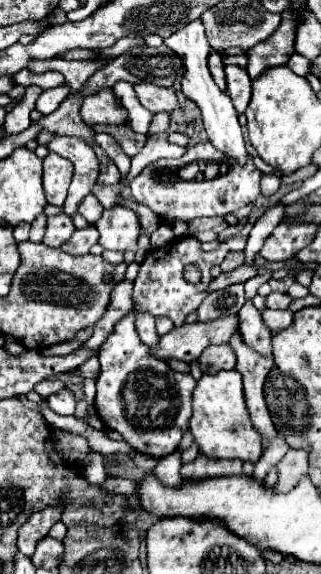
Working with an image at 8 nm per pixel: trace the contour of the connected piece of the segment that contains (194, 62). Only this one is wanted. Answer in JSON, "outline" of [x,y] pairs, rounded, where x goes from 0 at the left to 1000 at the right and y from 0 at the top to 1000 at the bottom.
{"outline":[[[617,31],[592,42],[579,42],[579,49],[542,56],[542,63],[523,63],[511,70],[511,77],[536,91],[548,91],[573,108],[579,129],[567,136],[567,160],[623,185],[636,223],[648,230],[654,251],[667,251],[667,258],[679,258],[685,265],[704,265],[704,272],[729,272],[729,279],[741,279],[748,286],[766,286],[773,265],[760,258],[760,240],[754,240],[754,223],[748,223],[748,213],[741,213],[741,195],[735,195],[717,167],[667,146],[667,136],[654,132],[654,122],[648,122],[648,94],[654,94],[660,84],[642,70],[629,35]]]}

